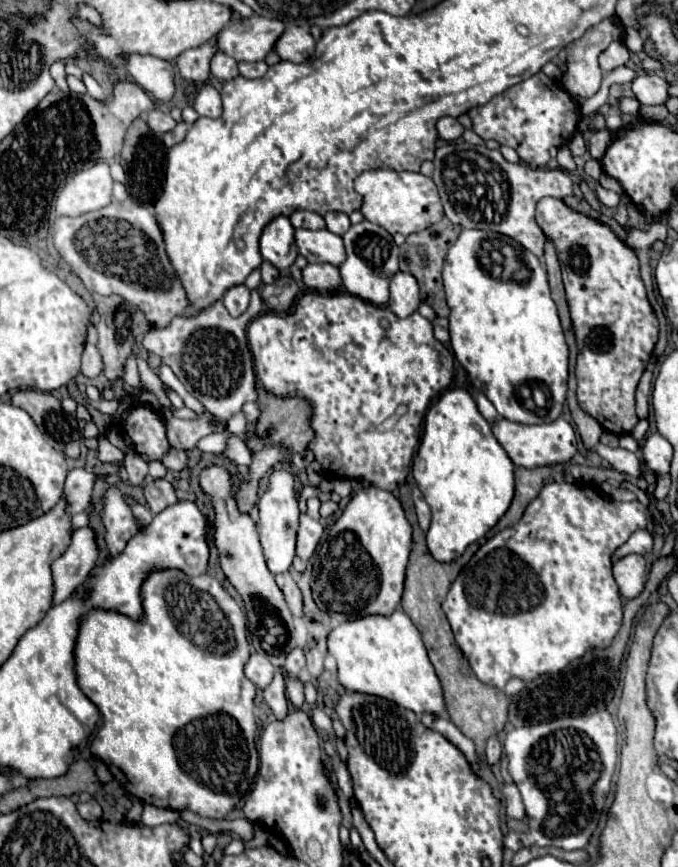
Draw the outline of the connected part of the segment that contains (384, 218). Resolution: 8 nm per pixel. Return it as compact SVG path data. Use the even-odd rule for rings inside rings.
M369 170L363 172L357 180L355 180L355 190L363 196L363 206L361 212L363 216L373 222L379 224L381 228L385 228L389 234L403 234L409 236L413 232L421 232L425 228L429 228L431 224L439 222L443 218L443 204L439 198L439 192L435 188L435 182L419 172L395 172L395 170Z

